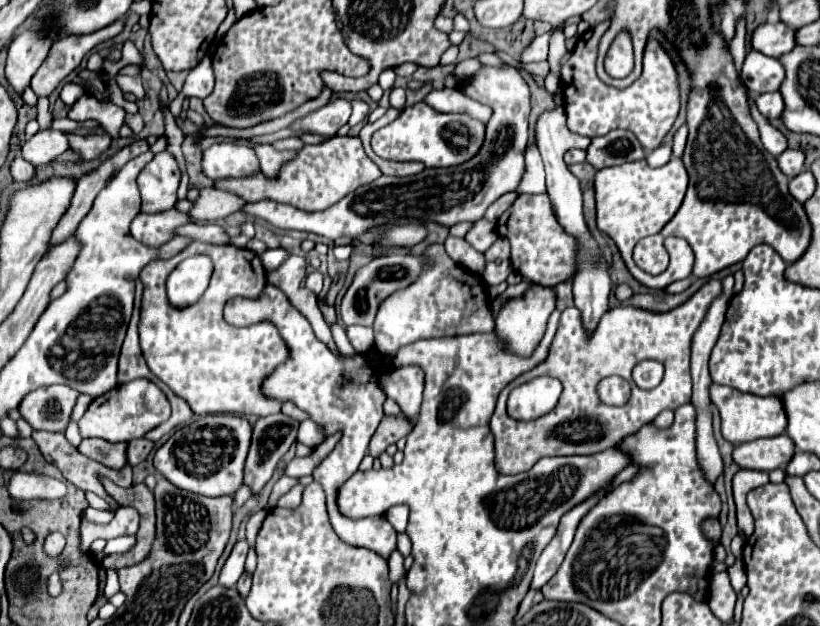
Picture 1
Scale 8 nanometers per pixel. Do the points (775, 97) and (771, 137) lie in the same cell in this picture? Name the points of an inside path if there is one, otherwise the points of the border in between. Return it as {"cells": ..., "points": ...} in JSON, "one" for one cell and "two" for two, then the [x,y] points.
{"cells":"two","points":[[754,95],[754,97],[757,99],[758,110],[760,110],[762,116],[765,116],[770,121]]}

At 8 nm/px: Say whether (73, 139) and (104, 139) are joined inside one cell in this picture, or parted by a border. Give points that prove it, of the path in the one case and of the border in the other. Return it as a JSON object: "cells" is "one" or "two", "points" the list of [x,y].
{"cells":"one","points":[[74,140]]}

